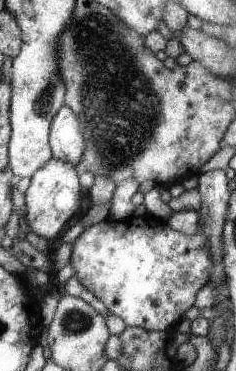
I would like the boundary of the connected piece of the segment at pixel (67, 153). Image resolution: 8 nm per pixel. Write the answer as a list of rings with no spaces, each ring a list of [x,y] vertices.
[[[67,104],[60,108],[52,121],[51,144],[53,157],[61,161],[79,165],[79,159],[85,153],[85,133],[79,117]]]

